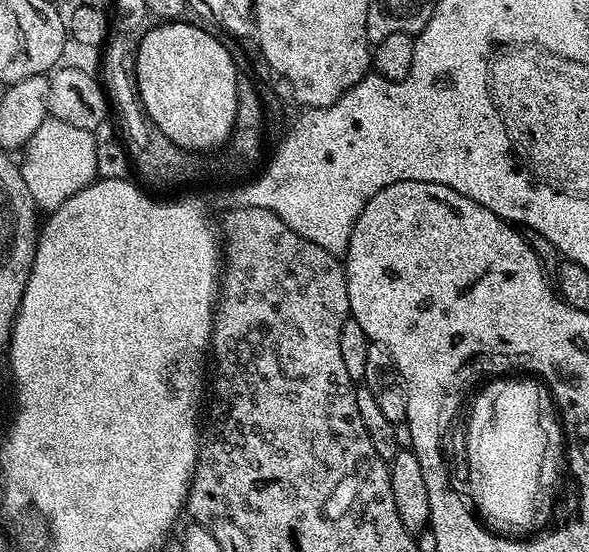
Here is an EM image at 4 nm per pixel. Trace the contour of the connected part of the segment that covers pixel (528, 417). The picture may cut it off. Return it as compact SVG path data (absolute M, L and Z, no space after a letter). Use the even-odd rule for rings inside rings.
M494 384L494 388L486 388L486 392L473 397L470 421L466 424L466 468L470 471L469 499L483 521L488 518L498 520L500 529L511 528L514 534L534 534L551 523L546 512L553 512L550 492L554 492L554 472L558 472L558 431L562 429L554 428L554 416L550 416L553 401L553 396L542 392L542 388L534 388L534 384ZM524 480L528 488L526 502L498 502L504 500L506 490L514 488L516 484L520 484L522 490Z

